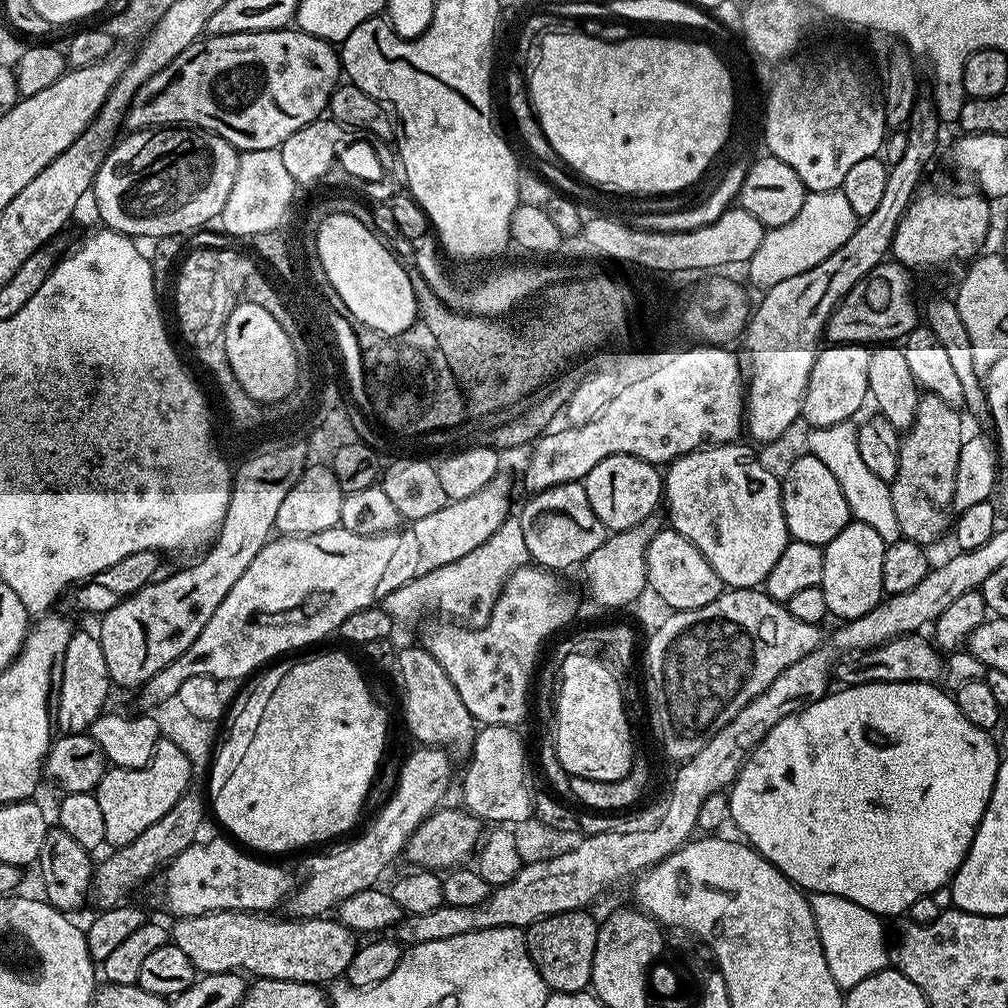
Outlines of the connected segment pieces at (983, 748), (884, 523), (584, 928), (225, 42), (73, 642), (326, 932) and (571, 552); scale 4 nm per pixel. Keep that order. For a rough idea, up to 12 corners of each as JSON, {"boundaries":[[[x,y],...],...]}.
{"boundaries":[[[922,682],[782,718],[727,793],[881,918],[968,857],[1002,752]],[[852,422],[814,428],[807,451],[853,521],[901,539],[889,481],[870,474]],[[581,910],[526,929],[552,992],[592,983],[598,920]],[[291,27],[196,40],[132,130],[279,148],[327,109],[340,53]],[[73,631],[54,724],[87,733],[113,687],[95,635]],[[181,916],[200,974],[324,986],[358,940],[339,919]],[[583,483],[529,495],[518,512],[541,568],[583,565],[608,539]]]}

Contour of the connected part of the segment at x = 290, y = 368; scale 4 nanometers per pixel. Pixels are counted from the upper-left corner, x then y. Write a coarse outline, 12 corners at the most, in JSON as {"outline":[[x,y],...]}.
{"outline":[[237,304],[226,358],[246,394],[287,401],[301,365],[269,311]]}

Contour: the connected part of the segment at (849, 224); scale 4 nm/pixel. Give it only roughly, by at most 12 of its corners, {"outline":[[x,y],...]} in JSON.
{"outline":[[842,190],[808,192],[746,271],[760,290],[838,250],[858,217]]}

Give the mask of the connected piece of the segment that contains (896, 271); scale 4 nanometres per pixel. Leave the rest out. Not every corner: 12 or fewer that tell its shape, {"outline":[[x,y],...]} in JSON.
{"outline":[[878,265],[828,319],[832,344],[903,340],[920,322],[911,273]]}

